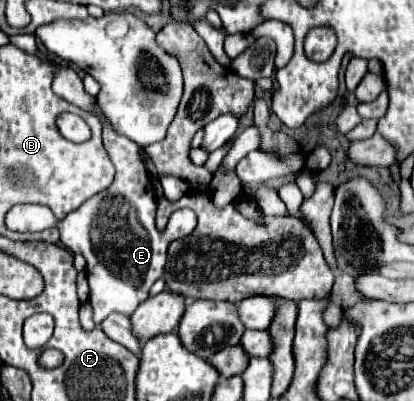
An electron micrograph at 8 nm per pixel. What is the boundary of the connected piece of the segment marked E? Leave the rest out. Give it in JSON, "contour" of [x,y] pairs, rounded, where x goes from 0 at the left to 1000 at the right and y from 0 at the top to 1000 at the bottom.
{"contour":[[[225,262],[220,277],[249,312],[249,362],[283,431],[263,471],[210,496],[186,526],[143,551],[138,571],[147,576],[152,616],[162,616],[167,626],[191,626],[210,646],[205,681],[220,721],[215,761],[225,766],[225,800],[239,810],[273,776],[316,786],[326,766],[360,741],[365,711],[394,691],[403,611],[471,571],[471,531],[461,521],[423,526],[408,546],[403,571],[384,581],[374,566],[379,491],[365,461],[360,426],[350,421],[350,406],[341,397],[341,367],[307,342],[283,337],[234,262]]]}

